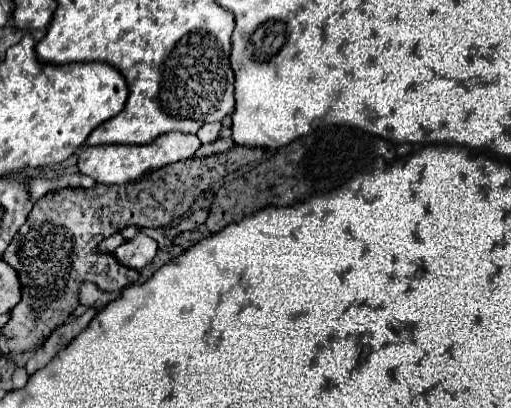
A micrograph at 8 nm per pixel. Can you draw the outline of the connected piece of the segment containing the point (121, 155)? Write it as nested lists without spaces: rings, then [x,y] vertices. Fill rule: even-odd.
[[[167,132],[159,138],[155,138],[155,142],[151,144],[101,144],[101,146],[85,146],[79,154],[77,160],[77,168],[81,174],[91,176],[95,182],[101,184],[127,184],[133,182],[141,176],[145,176],[151,170],[157,170],[161,166],[185,160],[195,156],[195,152],[199,150],[201,142],[195,134],[185,134],[185,132]]]

